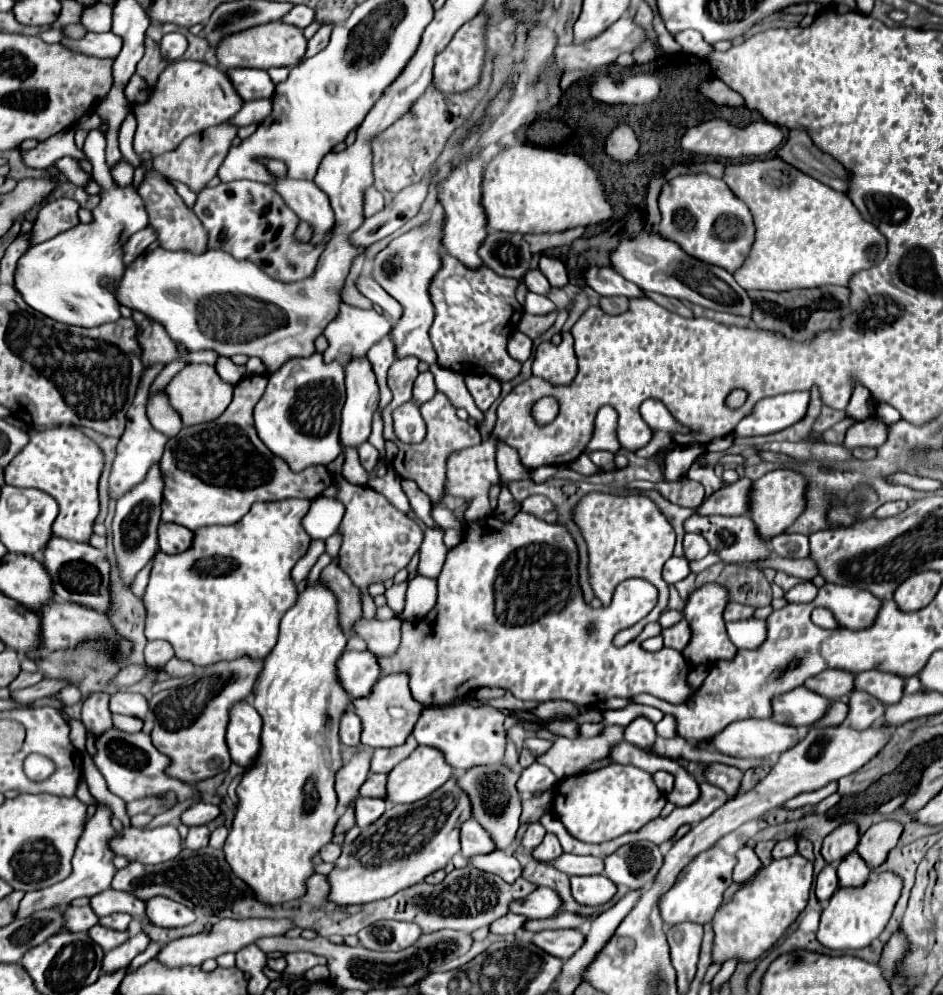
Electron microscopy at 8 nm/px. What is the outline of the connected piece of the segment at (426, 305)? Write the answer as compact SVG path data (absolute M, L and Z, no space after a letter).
M445 218L437 222L427 222L409 230L407 234L395 238L385 250L381 250L373 260L373 278L403 304L403 316L391 330L391 338L397 346L397 358L417 356L429 366L437 362L435 348L431 344L429 330L435 316L435 306L431 302L429 286L435 274L443 266L443 224Z

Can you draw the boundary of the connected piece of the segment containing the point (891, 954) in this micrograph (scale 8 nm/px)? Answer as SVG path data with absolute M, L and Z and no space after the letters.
M897 932L897 934L889 940L889 944L885 946L885 952L883 952L883 958L881 958L881 968L889 970L889 974L893 974L895 964L897 964L897 960L899 960L901 954L903 954L903 946L905 946L905 938L901 936L901 932Z

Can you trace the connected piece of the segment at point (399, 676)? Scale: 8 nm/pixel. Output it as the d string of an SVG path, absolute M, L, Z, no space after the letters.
M397 672L383 676L379 684L375 684L375 692L371 696L365 696L363 700L353 700L355 712L363 722L363 732L361 732L361 744L367 744L371 748L395 748L401 746L407 736L413 730L413 724L419 718L421 704L413 700L411 690L409 690L409 674Z

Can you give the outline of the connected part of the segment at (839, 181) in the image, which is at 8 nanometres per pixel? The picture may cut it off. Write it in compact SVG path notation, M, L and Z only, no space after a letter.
M791 130L785 146L779 150L779 158L783 158L787 164L793 164L795 168L803 170L805 174L817 178L819 182L827 184L829 188L847 194L851 172L843 168L841 162L831 158L829 154L823 154L805 130Z

